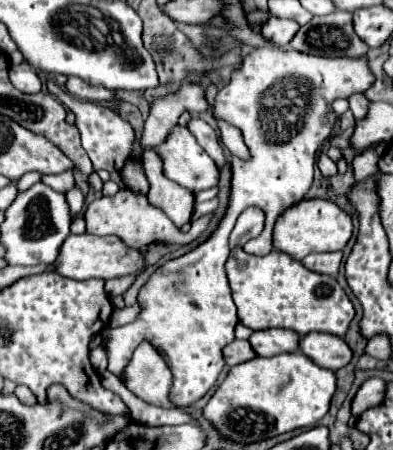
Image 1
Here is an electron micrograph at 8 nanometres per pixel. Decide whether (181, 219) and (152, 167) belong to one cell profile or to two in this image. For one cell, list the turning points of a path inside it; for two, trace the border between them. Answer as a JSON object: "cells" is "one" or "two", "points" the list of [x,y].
{"cells":"one","points":[[166,194]]}

